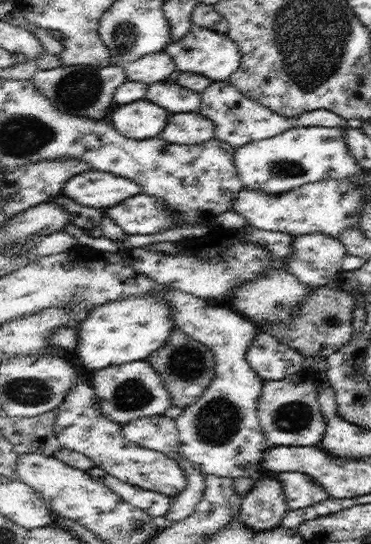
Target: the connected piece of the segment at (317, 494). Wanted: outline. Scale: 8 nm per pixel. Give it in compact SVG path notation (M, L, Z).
M288 472L279 474L279 478L284 485L291 510L308 509L331 498L324 485L320 485L311 475Z

